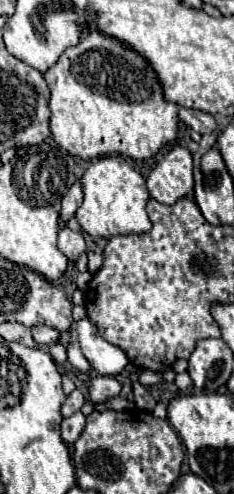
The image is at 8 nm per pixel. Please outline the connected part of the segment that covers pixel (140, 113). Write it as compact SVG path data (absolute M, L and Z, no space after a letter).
M89 31L79 41L79 45L69 47L59 57L59 61L45 73L45 81L51 91L51 135L53 141L69 155L95 159L107 153L119 153L121 157L131 159L151 159L161 151L163 145L171 143L177 137L179 105L165 101L163 85L151 63L141 53L111 35Z

